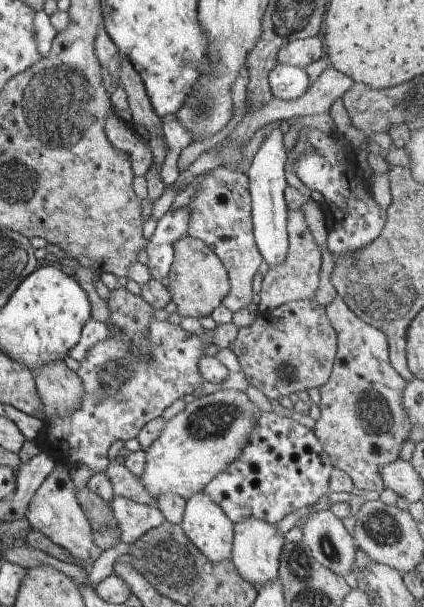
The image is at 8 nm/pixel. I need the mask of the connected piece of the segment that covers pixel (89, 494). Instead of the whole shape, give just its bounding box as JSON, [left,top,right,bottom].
[76,487,118,531]

